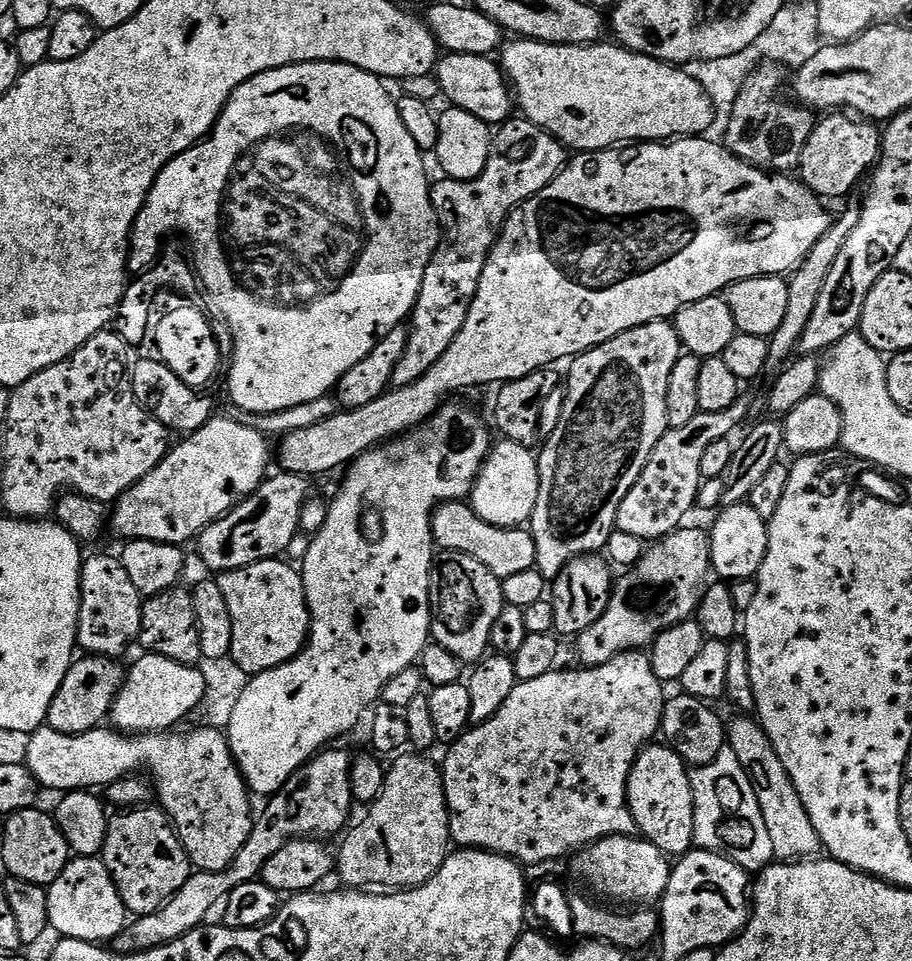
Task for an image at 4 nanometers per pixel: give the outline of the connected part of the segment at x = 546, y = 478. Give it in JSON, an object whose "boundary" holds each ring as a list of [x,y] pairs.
{"boundary":[[[655,320],[595,344],[567,365],[562,418],[558,418],[554,434],[546,437],[544,449],[542,444],[538,452],[540,485],[538,502],[530,521],[536,547],[535,569],[546,581],[555,580],[556,575],[574,558],[600,554],[607,549],[610,534],[616,531],[618,506],[622,506],[622,498],[630,494],[654,446],[658,446],[669,429],[666,386],[670,386],[670,370],[674,370],[674,362],[678,362],[681,355],[682,345],[675,323]]]}

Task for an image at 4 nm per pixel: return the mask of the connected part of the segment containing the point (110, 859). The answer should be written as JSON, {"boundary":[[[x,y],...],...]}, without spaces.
{"boundary":[[[136,806],[131,810],[121,811],[108,821],[108,833],[105,835],[105,844],[102,859],[106,870],[114,878],[114,886],[122,898],[124,907],[133,917],[149,916],[171,900],[176,893],[186,886],[186,882],[193,874],[193,866],[188,860],[186,850],[169,821],[164,809],[159,806]]]}

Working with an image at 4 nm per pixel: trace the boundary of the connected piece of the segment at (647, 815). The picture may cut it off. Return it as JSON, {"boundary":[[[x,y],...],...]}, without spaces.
{"boundary":[[[653,742],[640,751],[628,779],[628,809],[636,823],[639,835],[649,840],[669,858],[679,858],[694,848],[694,794],[689,765],[674,749],[660,742]]]}

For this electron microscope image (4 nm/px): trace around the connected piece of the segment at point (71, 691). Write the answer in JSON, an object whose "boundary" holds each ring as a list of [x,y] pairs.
{"boundary":[[[85,655],[81,658],[73,659],[70,670],[66,674],[66,678],[62,678],[62,686],[58,690],[58,694],[54,698],[54,702],[50,702],[50,710],[46,721],[47,727],[58,730],[62,734],[70,734],[77,736],[83,732],[88,732],[91,728],[101,727],[109,719],[112,711],[112,703],[116,700],[116,696],[120,693],[120,686],[124,683],[126,675],[125,669],[119,668],[115,659],[107,656]]]}

